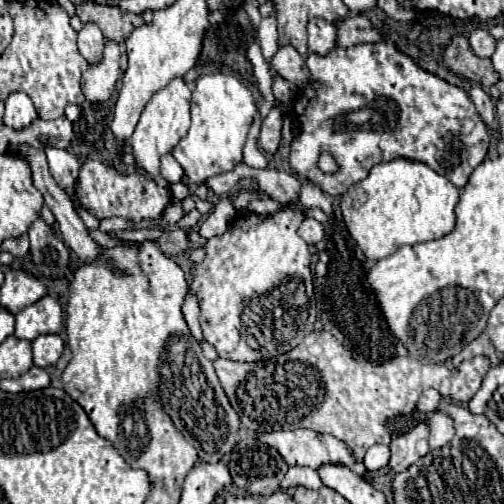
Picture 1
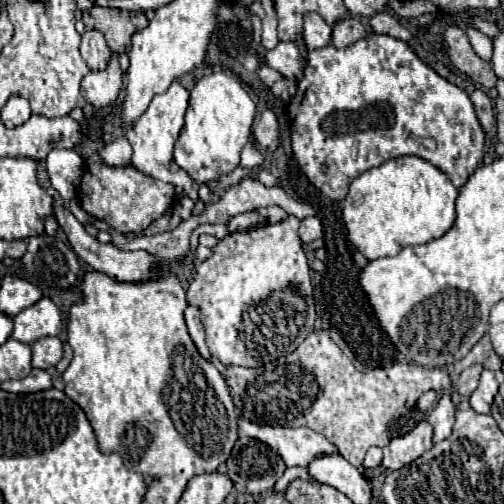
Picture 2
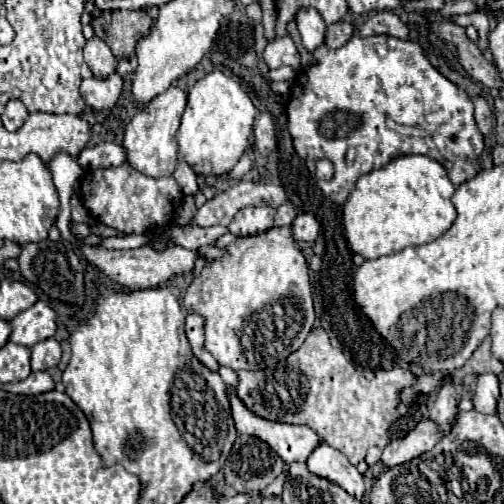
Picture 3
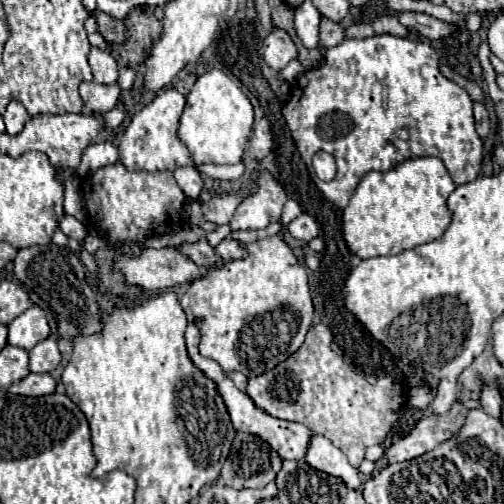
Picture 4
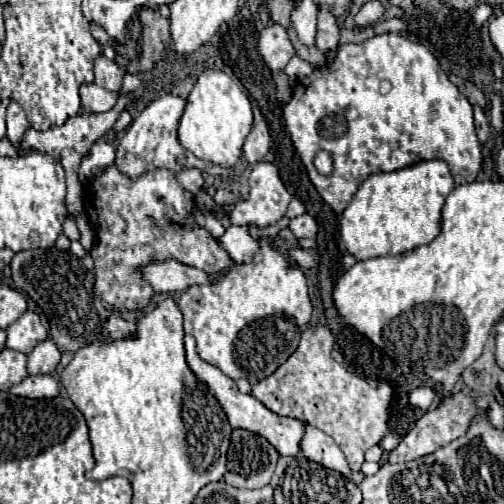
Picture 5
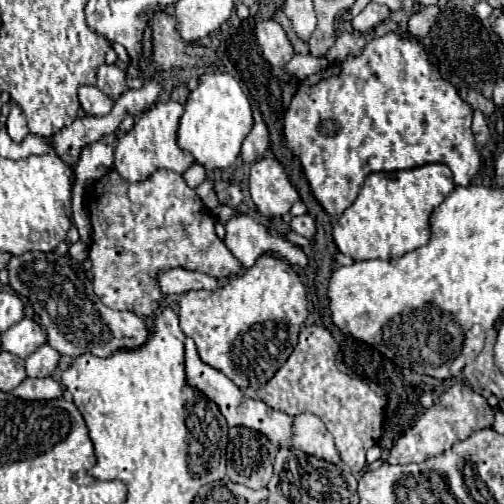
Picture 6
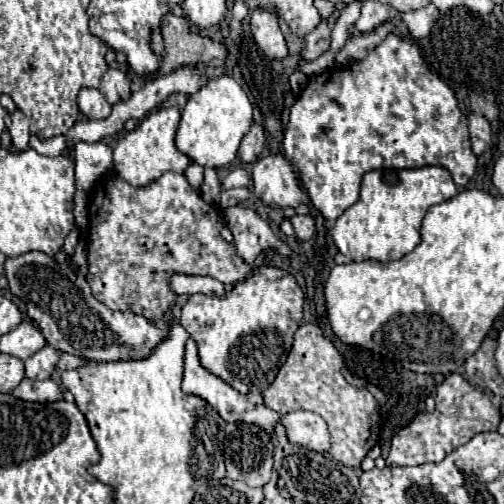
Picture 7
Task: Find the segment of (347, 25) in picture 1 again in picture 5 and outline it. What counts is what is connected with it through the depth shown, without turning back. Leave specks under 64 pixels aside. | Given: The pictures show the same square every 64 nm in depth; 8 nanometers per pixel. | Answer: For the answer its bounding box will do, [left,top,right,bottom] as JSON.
[316,4,340,52]

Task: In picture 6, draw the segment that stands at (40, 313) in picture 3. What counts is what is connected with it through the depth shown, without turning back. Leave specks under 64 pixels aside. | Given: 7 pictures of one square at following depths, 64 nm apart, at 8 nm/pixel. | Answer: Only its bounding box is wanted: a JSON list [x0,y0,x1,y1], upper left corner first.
[2,318,46,358]

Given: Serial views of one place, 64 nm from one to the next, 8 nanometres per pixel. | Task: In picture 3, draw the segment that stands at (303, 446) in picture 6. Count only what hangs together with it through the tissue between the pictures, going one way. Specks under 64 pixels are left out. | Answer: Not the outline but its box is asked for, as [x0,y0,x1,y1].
[306,442,366,500]

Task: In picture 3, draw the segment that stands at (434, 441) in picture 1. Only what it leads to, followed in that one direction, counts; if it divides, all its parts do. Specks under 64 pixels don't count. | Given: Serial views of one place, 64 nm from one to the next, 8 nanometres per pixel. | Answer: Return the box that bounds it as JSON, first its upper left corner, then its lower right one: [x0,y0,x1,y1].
[430,382,458,424]

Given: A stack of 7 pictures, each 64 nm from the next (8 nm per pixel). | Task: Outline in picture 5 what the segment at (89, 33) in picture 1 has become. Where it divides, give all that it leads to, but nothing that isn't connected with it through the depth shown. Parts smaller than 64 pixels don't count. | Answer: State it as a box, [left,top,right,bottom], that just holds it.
[94,56,124,92]

